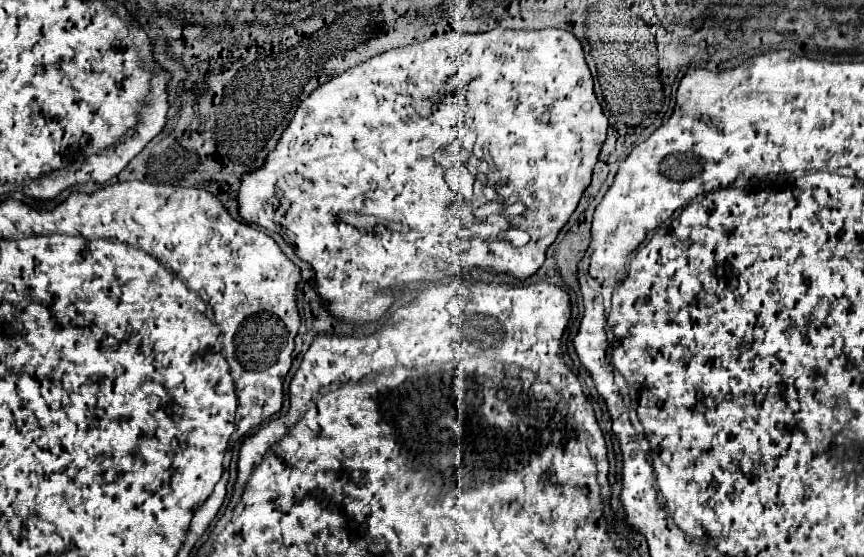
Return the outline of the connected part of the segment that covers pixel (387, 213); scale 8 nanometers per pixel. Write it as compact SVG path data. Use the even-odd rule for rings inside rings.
M493 28L483 34L443 34L373 56L313 90L313 94L297 106L293 120L277 140L275 150L267 154L265 164L241 176L237 194L239 216L263 228L275 222L291 232L295 254L315 270L314 289L319 298L325 298L323 308L333 318L343 312L339 322L365 328L377 324L385 312L405 296L409 284L437 282L447 276L463 274L465 270L457 270L457 262L461 262L461 254L469 254L473 244L471 238L477 238L477 248L483 248L481 238L491 234L491 218L493 222L505 222L505 226L497 230L515 226L529 232L531 240L525 262L543 266L545 250L555 242L559 230L567 224L583 190L591 182L591 172L605 142L607 126L607 116L593 92L593 78L581 42L571 32L551 28ZM469 132L475 134L471 154L481 160L479 172L489 178L489 184L497 190L501 200L507 204L521 200L527 206L523 216L489 216L489 224L479 222L471 228L473 222L463 205L473 214L472 175L464 173L466 157L460 157L465 154L463 142ZM293 172L303 176L303 184L291 188L285 176ZM453 193L459 202L453 202ZM281 202L289 202L289 206L279 216ZM348 213L375 217L379 220L377 225L383 226L365 232L341 220ZM391 222L403 224L403 230L387 228ZM367 250L373 250L373 258L367 256ZM367 286L375 286L375 290L369 294Z

